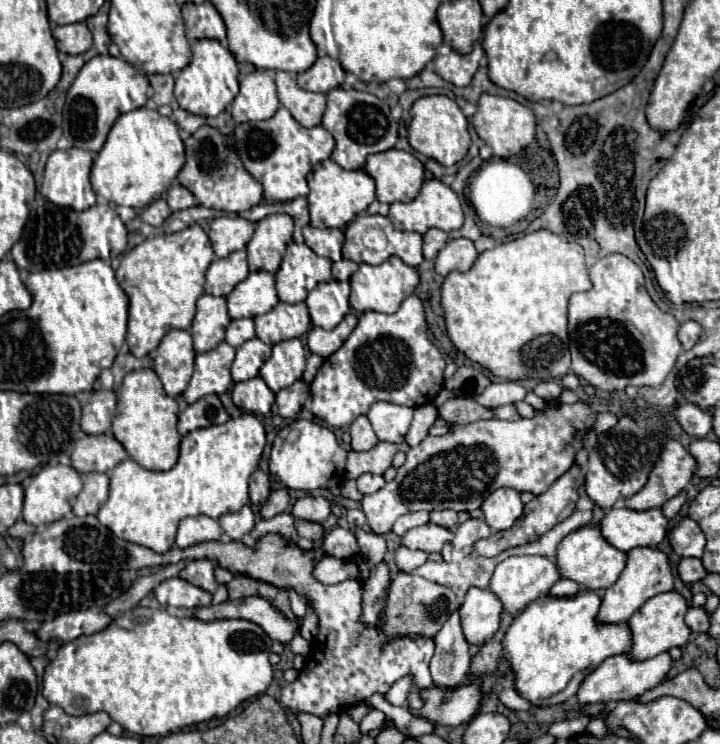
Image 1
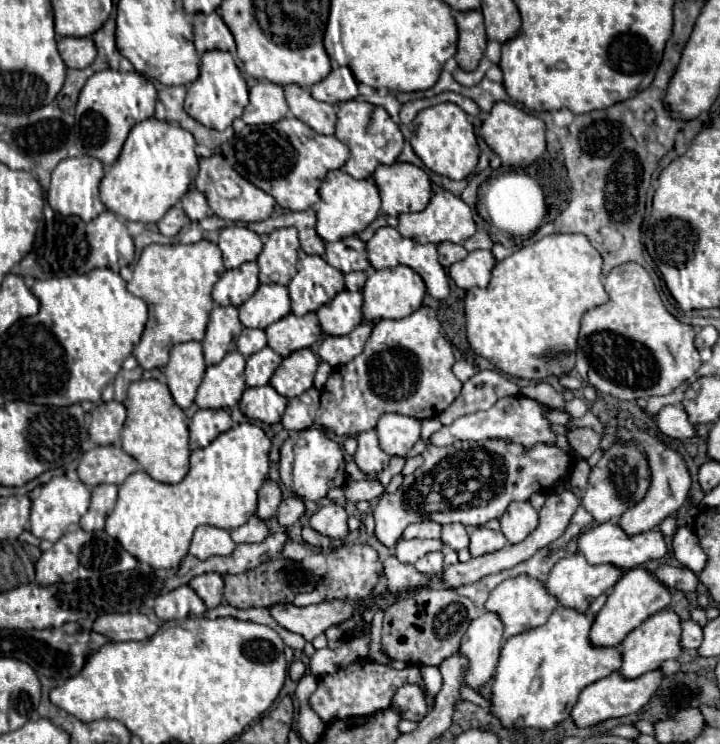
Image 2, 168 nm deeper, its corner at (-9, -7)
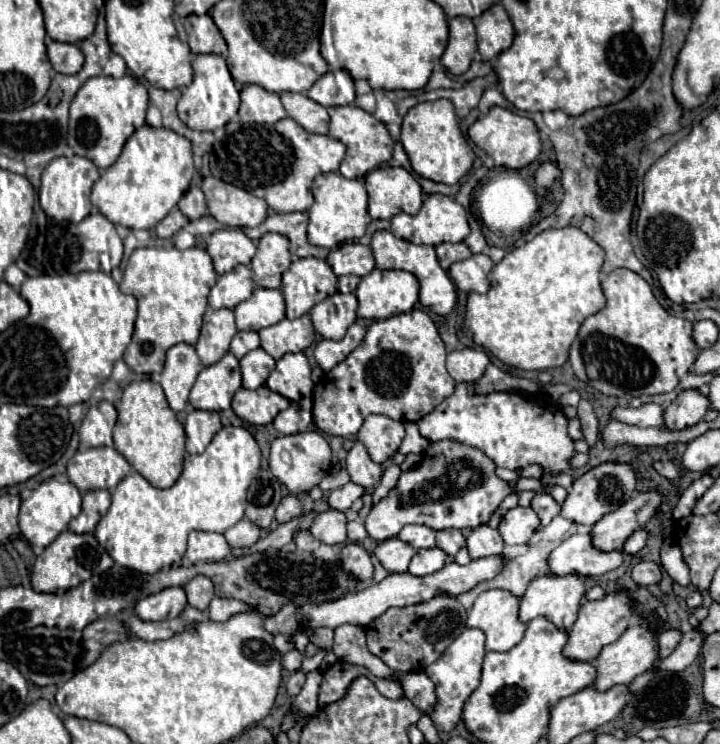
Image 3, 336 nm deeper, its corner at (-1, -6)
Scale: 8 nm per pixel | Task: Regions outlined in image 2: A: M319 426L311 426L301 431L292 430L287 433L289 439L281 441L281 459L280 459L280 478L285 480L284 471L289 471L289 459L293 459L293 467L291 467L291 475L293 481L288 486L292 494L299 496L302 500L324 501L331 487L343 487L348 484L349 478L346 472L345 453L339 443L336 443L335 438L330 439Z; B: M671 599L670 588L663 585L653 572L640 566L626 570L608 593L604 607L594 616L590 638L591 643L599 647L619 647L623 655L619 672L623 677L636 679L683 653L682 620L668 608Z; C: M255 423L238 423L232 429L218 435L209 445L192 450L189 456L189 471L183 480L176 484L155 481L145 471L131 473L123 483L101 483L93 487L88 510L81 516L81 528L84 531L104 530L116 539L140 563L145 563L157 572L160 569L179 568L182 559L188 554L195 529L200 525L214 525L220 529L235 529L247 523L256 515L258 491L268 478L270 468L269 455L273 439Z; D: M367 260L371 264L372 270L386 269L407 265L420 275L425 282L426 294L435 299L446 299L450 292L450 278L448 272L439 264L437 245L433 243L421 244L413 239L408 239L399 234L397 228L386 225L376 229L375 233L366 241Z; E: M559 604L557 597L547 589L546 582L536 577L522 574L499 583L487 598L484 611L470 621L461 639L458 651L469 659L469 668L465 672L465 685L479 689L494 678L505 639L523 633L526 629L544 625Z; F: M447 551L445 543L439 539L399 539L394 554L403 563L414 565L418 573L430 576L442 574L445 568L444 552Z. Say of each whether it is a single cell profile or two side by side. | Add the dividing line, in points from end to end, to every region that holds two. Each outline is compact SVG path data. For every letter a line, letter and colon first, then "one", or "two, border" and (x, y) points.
A: one
B: two, border (667, 608), (662, 608), (645, 618), (618, 646)
C: two, border (118, 485), (116, 500), (112, 510), (106, 517), (103, 525), (104, 529)
D: one
E: two, border (484, 610), (490, 610), (500, 618), (505, 638)
F: two, border (443, 552), (439, 550), (427, 552), (413, 564)

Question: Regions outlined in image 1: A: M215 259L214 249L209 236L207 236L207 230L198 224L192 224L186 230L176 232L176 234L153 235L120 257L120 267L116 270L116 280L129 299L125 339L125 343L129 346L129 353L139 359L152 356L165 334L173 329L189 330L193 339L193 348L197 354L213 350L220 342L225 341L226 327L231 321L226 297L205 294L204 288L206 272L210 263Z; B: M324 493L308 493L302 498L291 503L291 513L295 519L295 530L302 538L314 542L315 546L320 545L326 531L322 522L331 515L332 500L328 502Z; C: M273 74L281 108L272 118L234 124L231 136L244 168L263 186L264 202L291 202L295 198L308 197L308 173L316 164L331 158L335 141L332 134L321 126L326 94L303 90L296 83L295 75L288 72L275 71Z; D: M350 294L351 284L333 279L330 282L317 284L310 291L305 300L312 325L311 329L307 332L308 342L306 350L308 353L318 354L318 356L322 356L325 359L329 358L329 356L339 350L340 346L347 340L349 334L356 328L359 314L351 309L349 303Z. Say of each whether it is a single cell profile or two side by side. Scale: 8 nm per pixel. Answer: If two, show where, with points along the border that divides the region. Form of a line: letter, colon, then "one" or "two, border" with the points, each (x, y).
A: two, border (204, 292), (196, 301), (195, 313), (189, 329)
B: two, border (295, 519), (307, 519), (321, 524)
C: two, border (281, 107), (285, 107), (306, 127), (320, 126)
D: two, border (351, 311), (330, 329), (312, 326)

